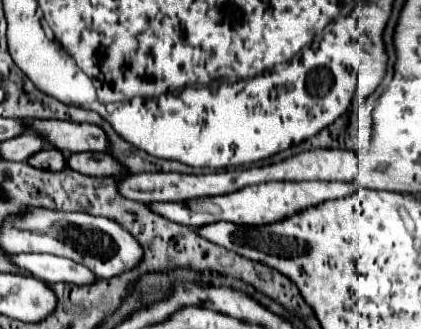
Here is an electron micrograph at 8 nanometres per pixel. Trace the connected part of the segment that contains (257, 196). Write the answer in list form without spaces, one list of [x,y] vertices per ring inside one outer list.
[[[284,181],[284,183],[260,183],[252,187],[244,187],[240,191],[220,195],[220,197],[202,197],[196,201],[182,201],[182,203],[164,203],[164,205],[150,205],[150,209],[156,209],[162,217],[168,217],[170,221],[176,221],[180,225],[188,227],[204,227],[218,221],[230,221],[236,225],[270,225],[284,221],[308,207],[316,207],[330,199],[342,199],[348,197],[348,193],[354,193],[358,189],[356,181]]]

